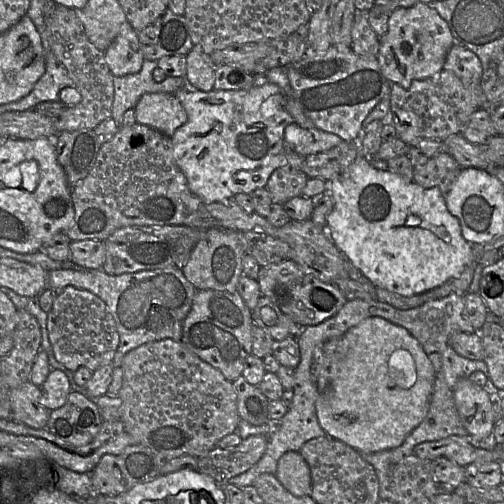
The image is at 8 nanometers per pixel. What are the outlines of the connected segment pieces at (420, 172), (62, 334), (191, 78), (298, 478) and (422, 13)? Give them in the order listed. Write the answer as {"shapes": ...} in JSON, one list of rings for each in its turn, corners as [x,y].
{"shapes":[[[[441,153],[414,167],[413,181],[424,188],[438,187],[446,195],[462,168],[451,155]]],[[[73,286],[65,287],[55,299],[47,317],[48,336],[56,360],[70,371],[80,367],[91,371],[112,364],[119,346],[119,334],[107,305],[97,295]]],[[[194,45],[186,55],[186,79],[188,83],[204,92],[214,90],[216,66],[202,48]]],[[[297,451],[284,453],[278,460],[276,477],[296,497],[310,496],[311,471],[304,457]]],[[[416,3],[411,7],[398,8],[388,15],[387,32],[379,37],[380,48],[376,57],[383,76],[392,84],[405,89],[414,80],[431,78],[442,71],[449,49],[455,44],[447,22],[426,3]]]]}

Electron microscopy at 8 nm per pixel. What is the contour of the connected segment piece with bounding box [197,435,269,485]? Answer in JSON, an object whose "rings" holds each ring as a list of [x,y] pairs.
{"rings":[[[251,435],[238,445],[222,448],[216,446],[199,456],[197,470],[224,485],[229,479],[249,470],[264,454],[269,435]]]}

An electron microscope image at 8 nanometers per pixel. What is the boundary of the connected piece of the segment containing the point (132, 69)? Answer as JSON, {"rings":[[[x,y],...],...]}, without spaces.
{"rings":[[[126,23],[112,44],[104,51],[109,70],[120,77],[138,73],[145,60],[138,32]]]}

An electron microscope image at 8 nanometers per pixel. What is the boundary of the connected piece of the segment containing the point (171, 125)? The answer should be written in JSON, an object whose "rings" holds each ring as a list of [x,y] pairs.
{"rings":[[[144,94],[134,108],[136,123],[171,137],[187,121],[187,114],[175,94]]]}

